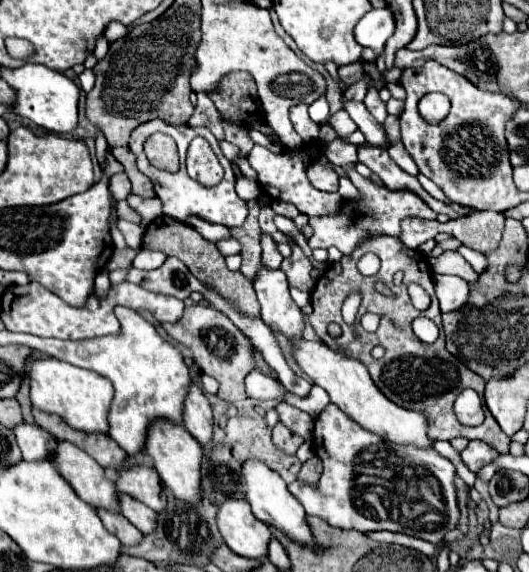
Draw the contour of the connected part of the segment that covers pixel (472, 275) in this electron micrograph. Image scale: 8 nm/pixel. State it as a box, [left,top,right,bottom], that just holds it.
[429,251,477,283]

